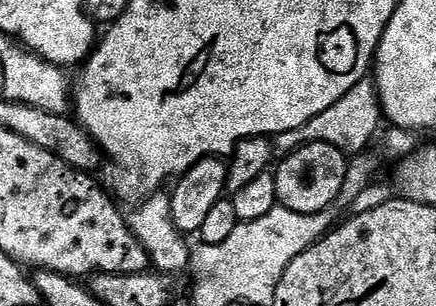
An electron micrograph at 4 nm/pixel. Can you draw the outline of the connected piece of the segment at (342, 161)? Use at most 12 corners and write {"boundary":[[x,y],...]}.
{"boundary":[[306,143],[282,160],[277,197],[297,213],[328,210],[348,156]]}

